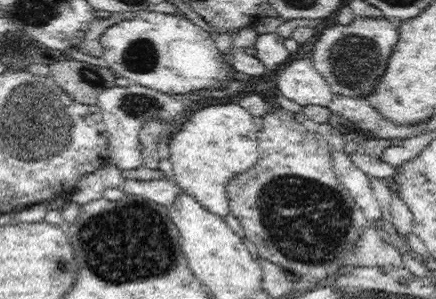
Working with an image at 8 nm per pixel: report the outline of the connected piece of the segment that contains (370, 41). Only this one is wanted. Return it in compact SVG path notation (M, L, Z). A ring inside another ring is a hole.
M355 17L347 25L325 28L314 43L315 69L329 82L335 95L367 97L385 73L388 57L398 42L397 23L385 17Z

